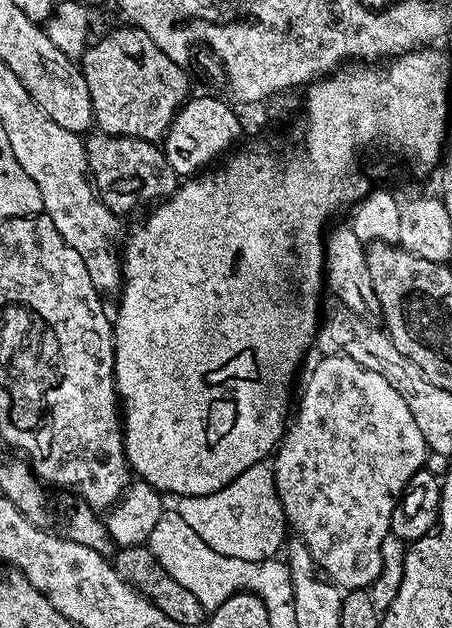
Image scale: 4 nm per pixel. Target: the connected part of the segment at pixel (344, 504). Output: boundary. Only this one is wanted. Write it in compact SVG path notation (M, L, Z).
M322 355L319 360L306 379L306 388L302 391L298 412L295 415L293 412L276 448L276 454L273 456L274 484L286 514L286 522L292 528L293 534L304 541L308 553L314 559L315 568L339 588L366 589L376 581L380 573L380 545L384 545L384 537L390 534L392 509L396 509L398 499L411 477L427 466L428 448L424 441L424 433L420 433L416 425L416 417L412 417L412 409L408 409L408 401L404 401L401 393L392 389L392 385L388 385L388 381L384 381L380 373L372 373L372 369L364 369L364 365L352 361L352 357L347 355Z

